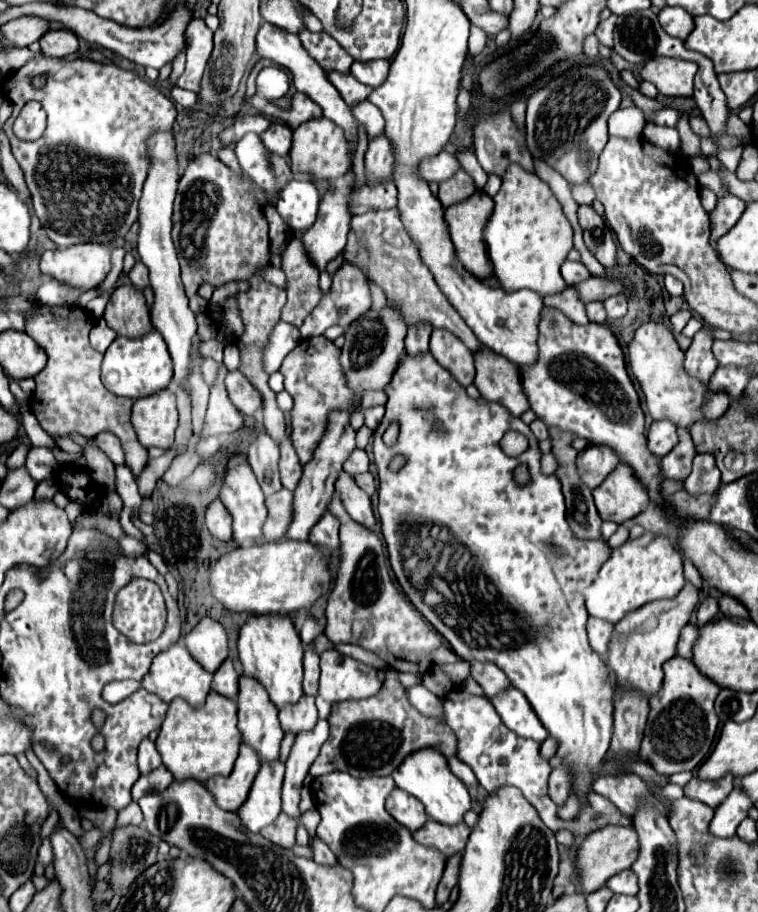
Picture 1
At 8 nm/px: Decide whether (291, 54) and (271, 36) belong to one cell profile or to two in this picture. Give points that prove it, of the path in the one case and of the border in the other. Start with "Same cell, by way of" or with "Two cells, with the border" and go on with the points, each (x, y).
Same cell, by way of (280, 46)

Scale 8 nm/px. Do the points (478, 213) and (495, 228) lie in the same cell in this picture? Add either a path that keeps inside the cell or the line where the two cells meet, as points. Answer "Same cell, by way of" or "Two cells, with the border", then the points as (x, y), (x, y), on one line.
Two cells, with the border (492, 277), (493, 265), (489, 260), (488, 250), (485, 248), (483, 232), (485, 222), (488, 222), (493, 211), (493, 198)

